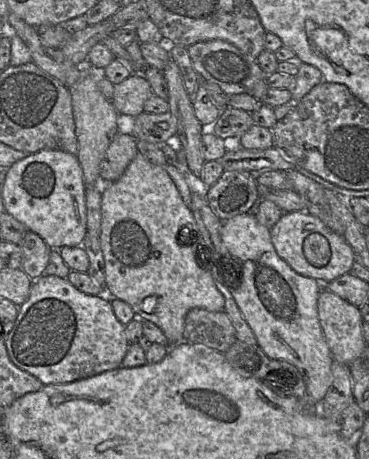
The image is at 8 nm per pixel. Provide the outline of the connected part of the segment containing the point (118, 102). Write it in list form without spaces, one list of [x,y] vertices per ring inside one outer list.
[[[133,73],[114,85],[111,102],[119,114],[136,117],[144,112],[144,104],[152,95],[152,88],[143,74]]]

